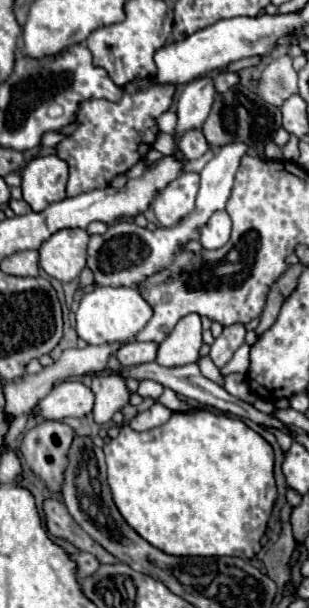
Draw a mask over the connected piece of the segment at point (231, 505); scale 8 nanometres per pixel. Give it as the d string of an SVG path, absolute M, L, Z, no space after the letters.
M199 411L195 415L185 415L185 413L175 413L165 425L149 429L149 431L141 431L135 433L129 425L121 427L119 437L107 441L103 445L103 453L105 453L105 461L107 461L107 479L109 479L109 487L113 493L113 501L119 509L119 513L123 515L123 519L151 545L155 545L157 549L169 553L169 555L193 555L193 557L223 557L223 555L231 555L231 557L241 557L241 559L253 559L259 549L261 549L261 537L267 529L273 505L277 501L277 485L275 485L275 477L273 477L273 463L275 463L275 453L273 447L253 429L249 429L241 419L237 417L227 417L227 415L213 415L207 411Z

